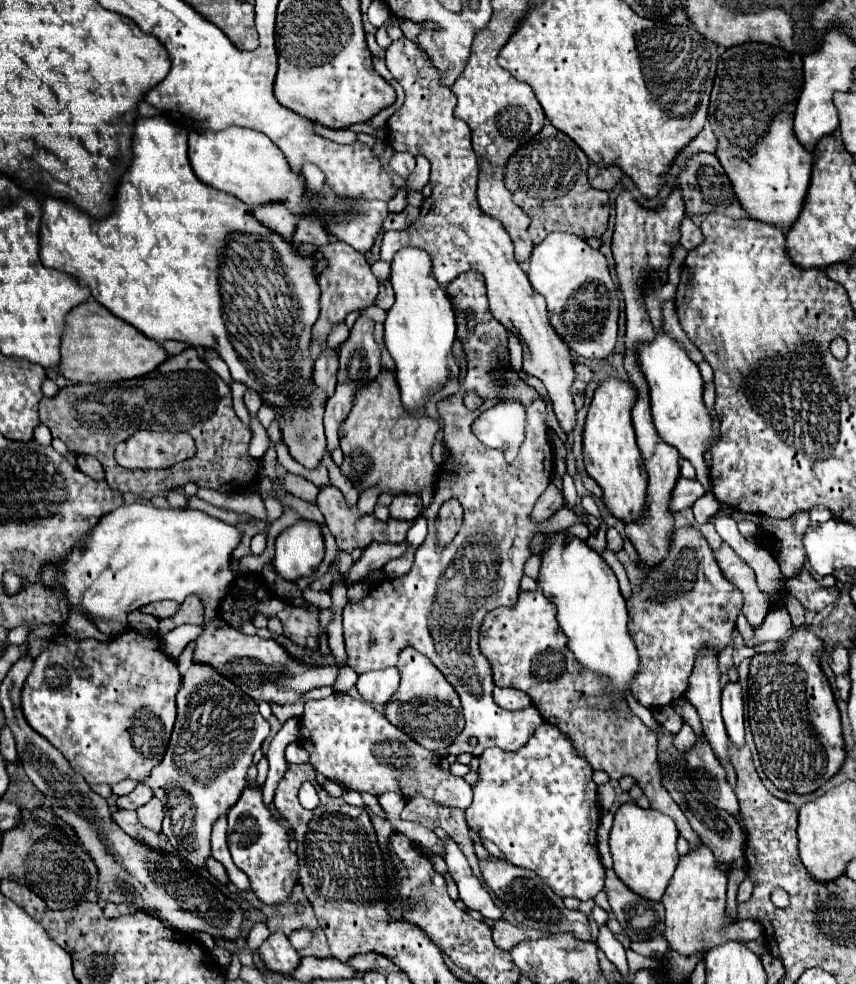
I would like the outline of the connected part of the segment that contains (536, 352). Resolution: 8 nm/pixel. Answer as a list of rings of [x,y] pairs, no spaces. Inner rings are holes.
[[[394,41],[386,49],[386,65],[406,93],[404,105],[388,119],[388,141],[394,151],[406,151],[414,157],[422,155],[430,161],[432,195],[422,205],[420,217],[408,229],[384,233],[382,259],[392,261],[394,253],[402,247],[424,249],[432,259],[432,273],[442,287],[446,287],[462,271],[482,273],[486,279],[492,315],[520,339],[524,347],[522,369],[546,385],[560,427],[568,433],[576,423],[576,409],[570,391],[574,381],[570,349],[552,329],[544,297],[532,289],[526,273],[516,263],[510,235],[500,221],[496,221],[496,217],[488,217],[478,209],[478,161],[470,145],[470,127],[454,117],[456,95],[450,87],[442,85],[438,69],[428,61],[416,41]]]

